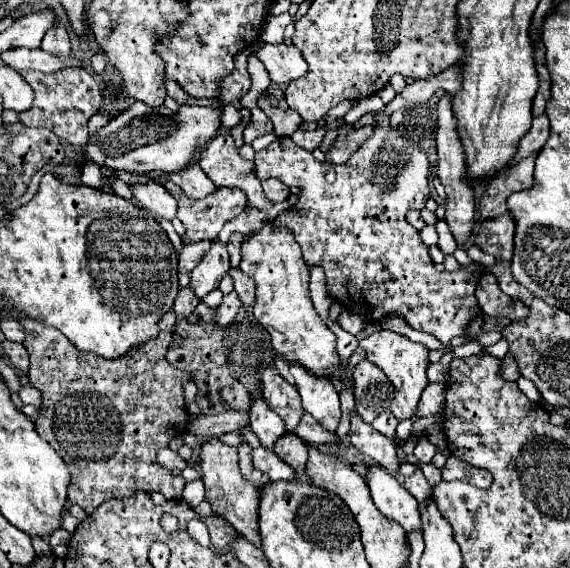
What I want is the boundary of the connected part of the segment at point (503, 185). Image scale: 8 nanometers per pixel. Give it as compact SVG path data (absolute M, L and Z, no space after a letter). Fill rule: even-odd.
M537 154L527 156L517 164L511 164L509 168L501 170L495 178L489 180L487 190L479 202L479 212L483 220L507 212L507 198L517 190L527 190L533 186L535 158Z

